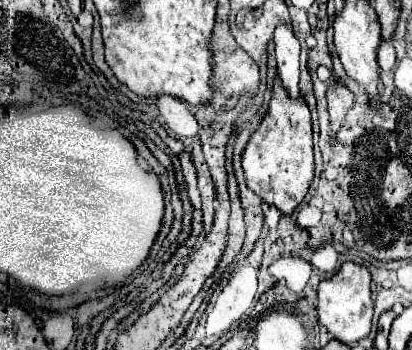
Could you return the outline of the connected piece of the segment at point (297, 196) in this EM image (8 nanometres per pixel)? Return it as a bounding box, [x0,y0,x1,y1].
[243,79,315,215]

